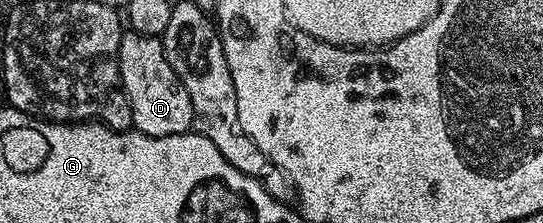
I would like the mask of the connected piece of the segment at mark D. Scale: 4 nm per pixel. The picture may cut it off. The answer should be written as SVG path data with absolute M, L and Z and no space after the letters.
M122 34L117 60L121 87L131 105L131 117L136 130L151 137L171 137L186 134L192 128L191 97L187 97L187 89L181 87L175 69L171 69L158 36Z

